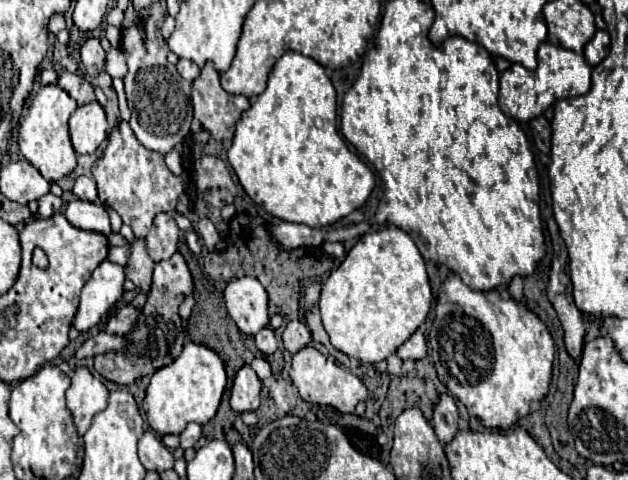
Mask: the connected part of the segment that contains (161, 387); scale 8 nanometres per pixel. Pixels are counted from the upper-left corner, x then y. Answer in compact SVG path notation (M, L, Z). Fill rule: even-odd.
M188 340L184 342L180 358L176 358L172 366L156 370L156 374L152 374L150 378L150 384L146 388L146 398L142 404L148 424L160 436L180 434L188 422L206 424L210 418L214 418L220 406L224 386L226 386L226 372L220 356L210 348Z

